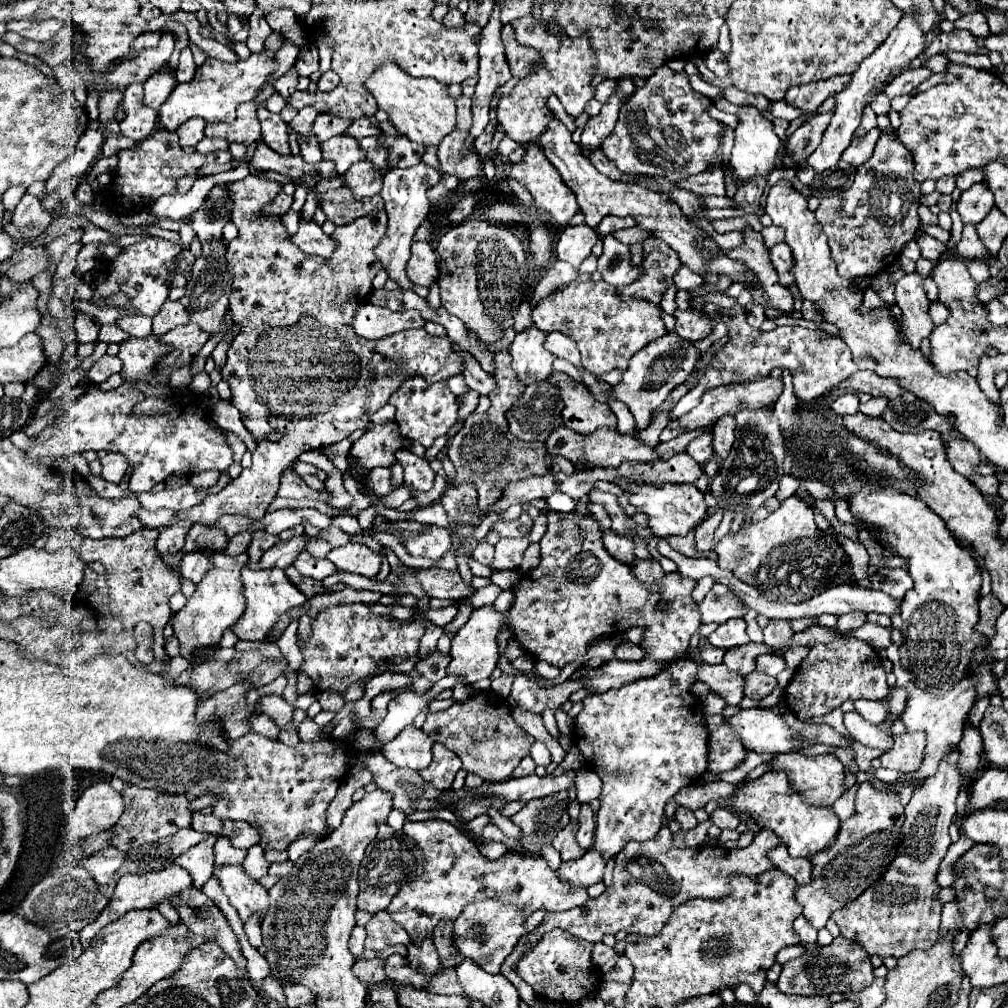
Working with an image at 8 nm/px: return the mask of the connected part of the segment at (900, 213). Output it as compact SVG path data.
M881 134L875 146L873 156L857 170L855 182L849 190L843 194L823 198L815 216L817 222L821 224L825 236L829 238L829 248L831 248L831 258L837 262L837 272L843 278L857 278L857 276L877 276L883 270L887 270L901 254L903 246L915 238L917 228L921 226L919 222L919 182L913 180L913 160L907 148L901 144L901 140L895 134Z

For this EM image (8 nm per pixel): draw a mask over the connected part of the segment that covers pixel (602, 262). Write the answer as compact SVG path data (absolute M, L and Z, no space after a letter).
M611 234L603 240L603 254L599 256L599 266L603 280L615 288L621 288L621 280L639 278L639 268L631 264L631 252L627 244L621 244Z

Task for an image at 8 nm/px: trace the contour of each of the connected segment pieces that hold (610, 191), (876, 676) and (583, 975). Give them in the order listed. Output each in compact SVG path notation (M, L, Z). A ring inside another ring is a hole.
M553 118L549 128L543 132L543 136L539 136L539 144L543 146L545 156L551 160L551 164L563 176L565 184L575 192L579 208L585 216L585 224L591 224L591 228L597 228L597 224L609 214L613 214L613 216L635 216L636 223L642 230L656 238L665 240L671 248L675 248L677 254L679 254L679 260L683 264L687 264L689 268L693 268L693 272L697 272L699 276L703 276L703 274L727 274L727 276L733 278L733 282L739 282L743 286L755 286L757 284L757 276L753 272L749 272L749 268L743 262L731 260L727 256L717 256L715 258L711 254L711 250L715 250L717 244L703 232L701 226L697 226L695 222L683 218L681 208L675 202L671 202L665 194L661 194L661 192L657 194L653 190L639 188L639 184L615 182L607 176L599 174L593 168L593 164L579 154L579 146L573 144L571 132L557 118ZM699 232L703 232L703 248L705 248L707 256L699 254L693 248L693 242L699 238Z
M843 636L837 639L837 642L829 644L813 643L809 656L795 670L791 682L787 684L783 700L799 720L809 720L815 716L829 714L845 700L881 700L887 696L887 692L889 686L879 654L875 658L875 650L871 646L853 636Z
M555 928L549 934L545 934L527 956L519 960L517 974L527 984L531 984L539 996L545 996L553 1002L575 1004L581 998L591 996L601 982L601 976L595 972L595 966L591 964L591 950L593 950L591 942L575 938L569 932Z

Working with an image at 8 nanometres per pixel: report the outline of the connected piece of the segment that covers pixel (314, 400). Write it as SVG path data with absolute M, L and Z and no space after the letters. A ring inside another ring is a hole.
M249 174L243 180L229 184L227 192L233 200L231 220L239 230L239 236L231 240L227 248L229 270L235 276L233 292L229 296L229 310L233 320L243 324L243 332L233 340L221 374L231 386L231 402L241 412L243 424L253 438L257 438L257 448L253 452L253 466L243 470L239 478L231 480L219 494L207 496L195 508L175 514L175 520L191 520L193 524L215 524L223 514L241 514L261 520L269 502L277 496L281 474L293 464L293 460L297 460L301 452L331 446L347 438L357 428L367 428L371 414L387 404L391 392L395 392L395 388L399 388L407 376L419 374L427 382L439 382L461 374L465 368L463 356L453 350L453 344L447 336L429 336L423 328L398 332L378 340L365 340L353 332L353 314L359 304L367 302L371 280L381 270L373 248L379 244L387 228L387 216L383 210L361 216L351 224L337 226L333 238L339 242L339 248L335 250L331 264L319 264L317 256L305 256L299 248L295 248L295 244L291 244L291 238L279 220L281 216L263 214L263 208L283 192L279 184L267 182L257 174ZM271 432L283 432L285 436L279 442L261 438Z

